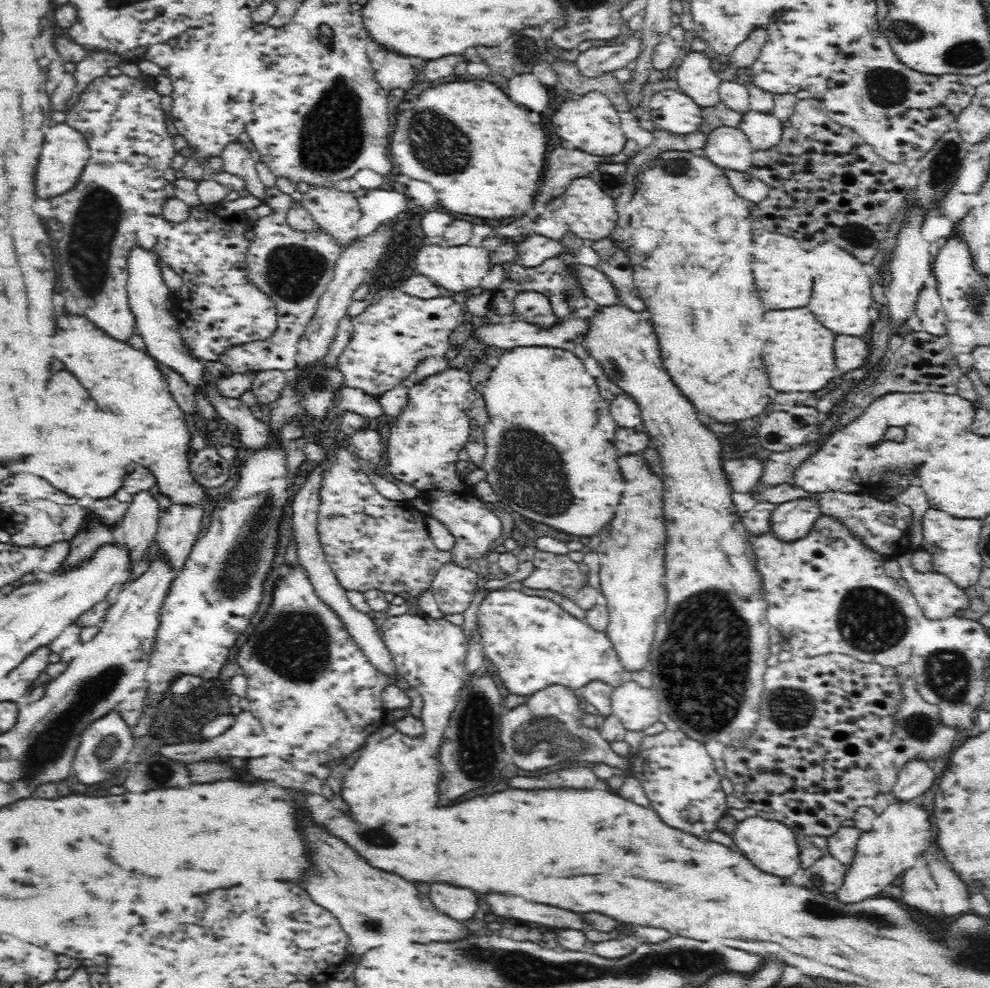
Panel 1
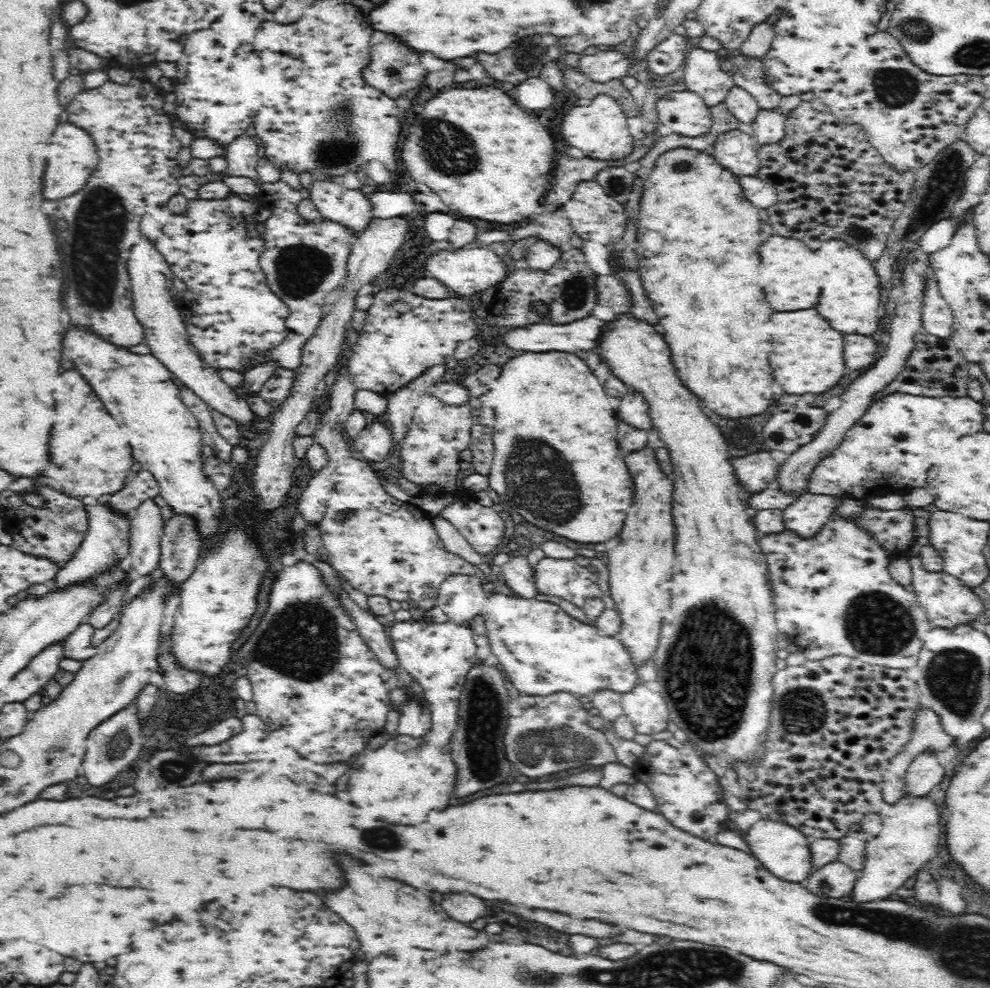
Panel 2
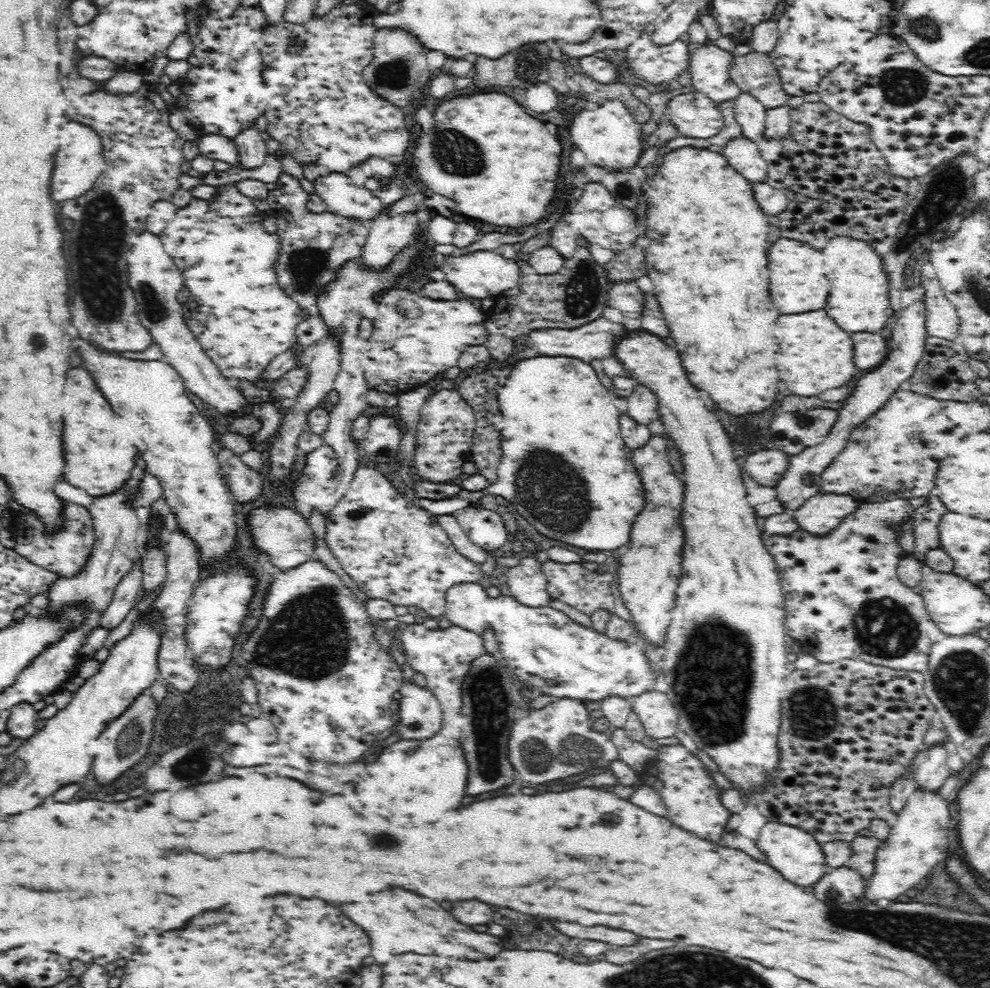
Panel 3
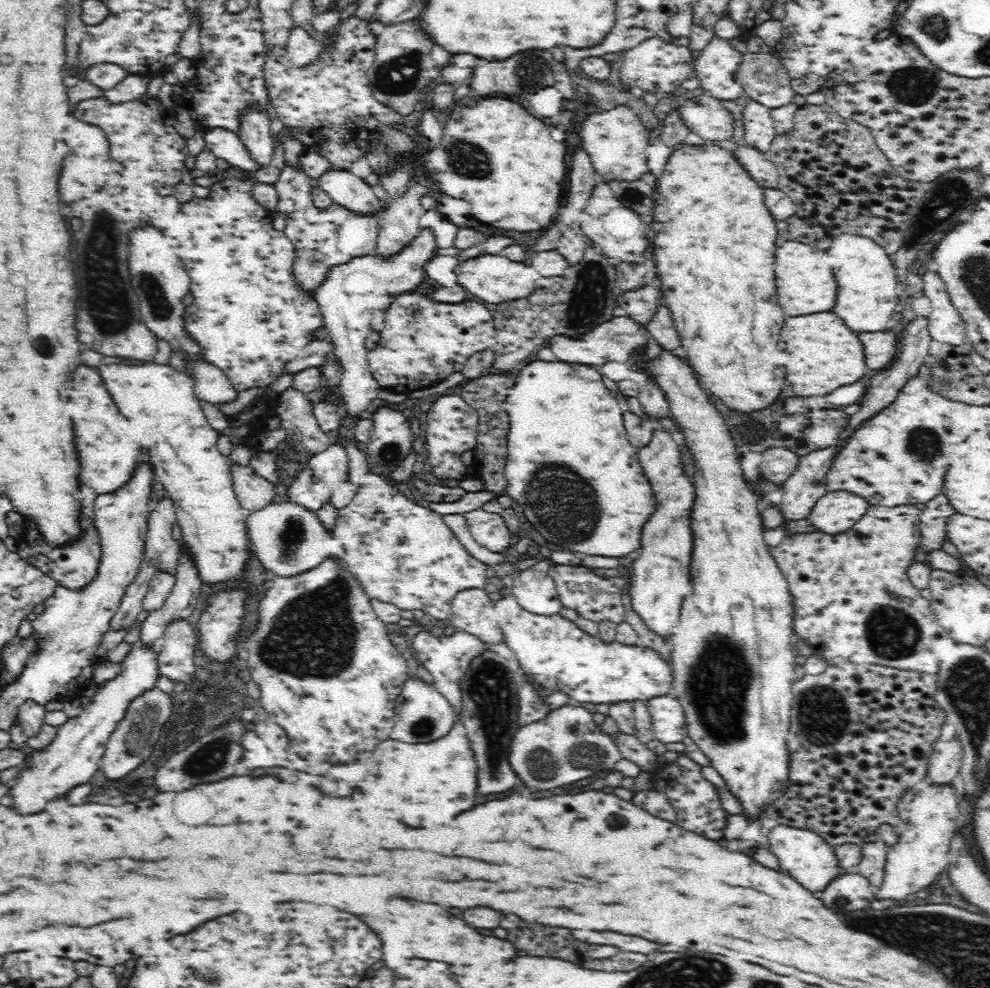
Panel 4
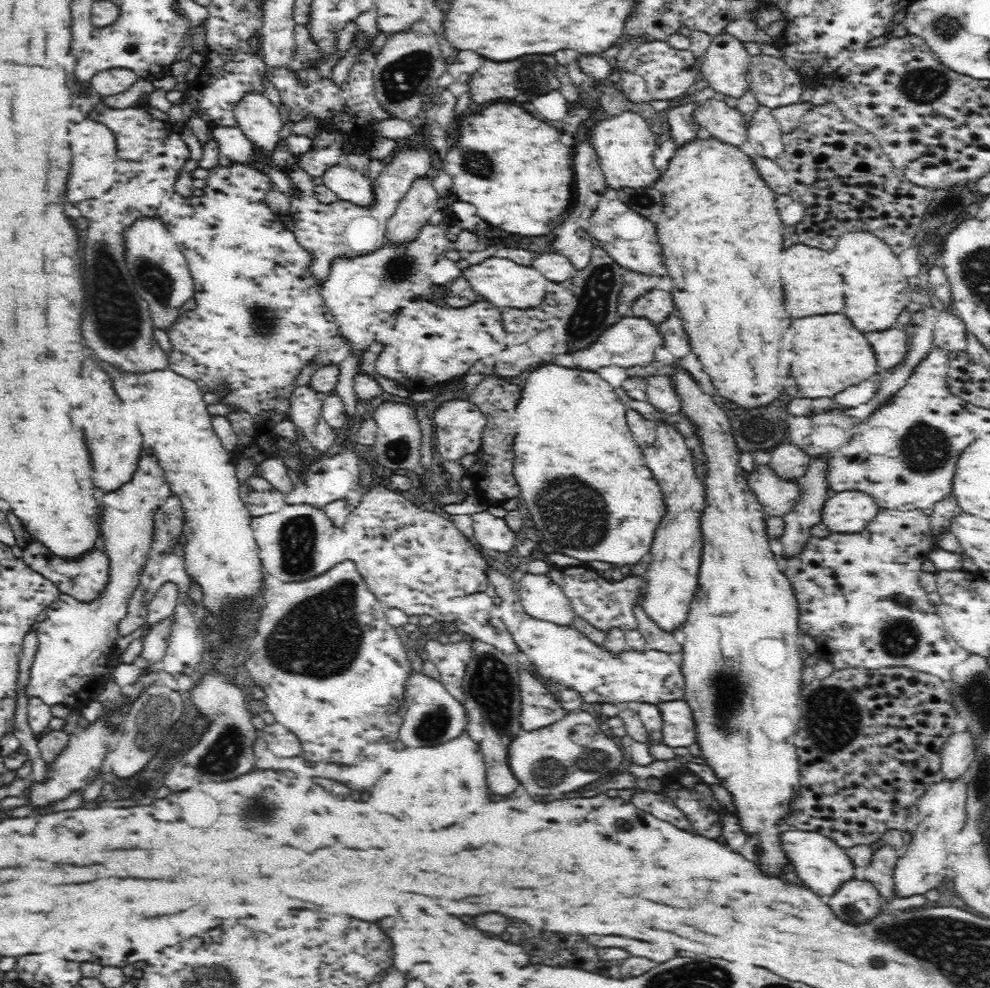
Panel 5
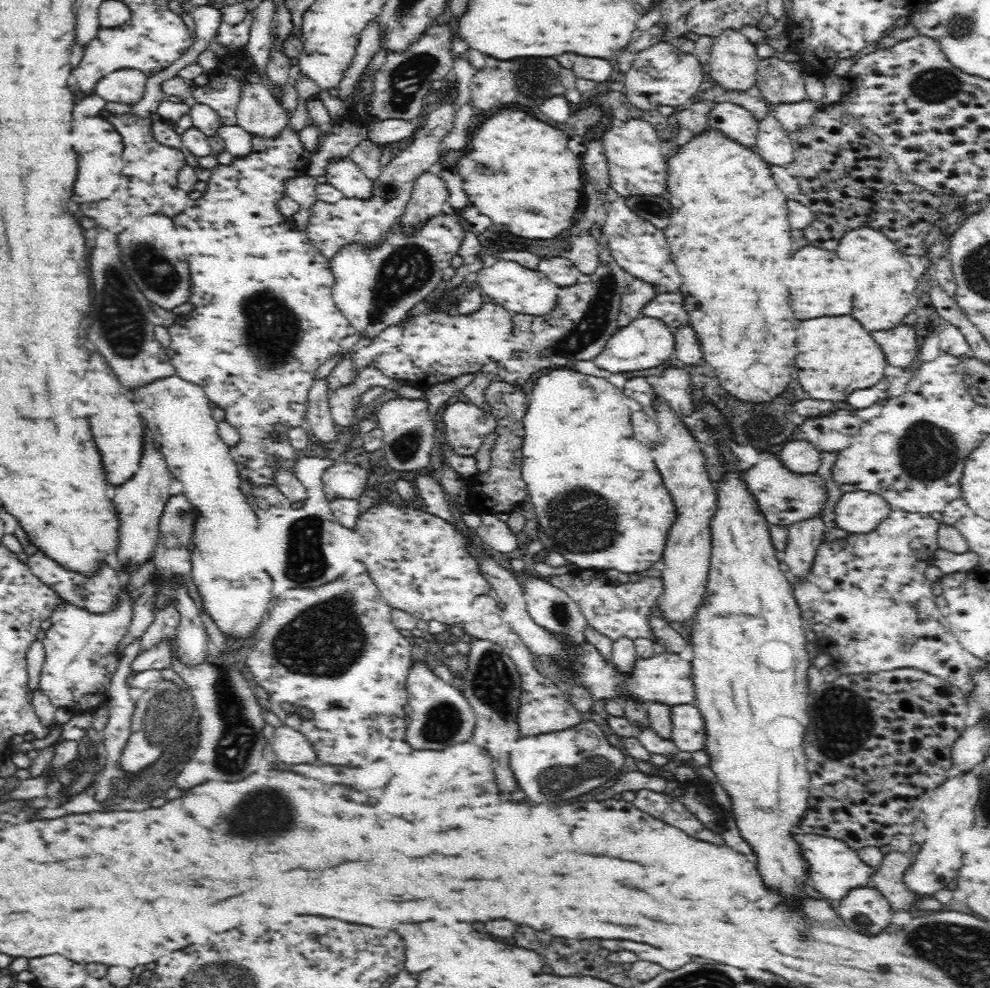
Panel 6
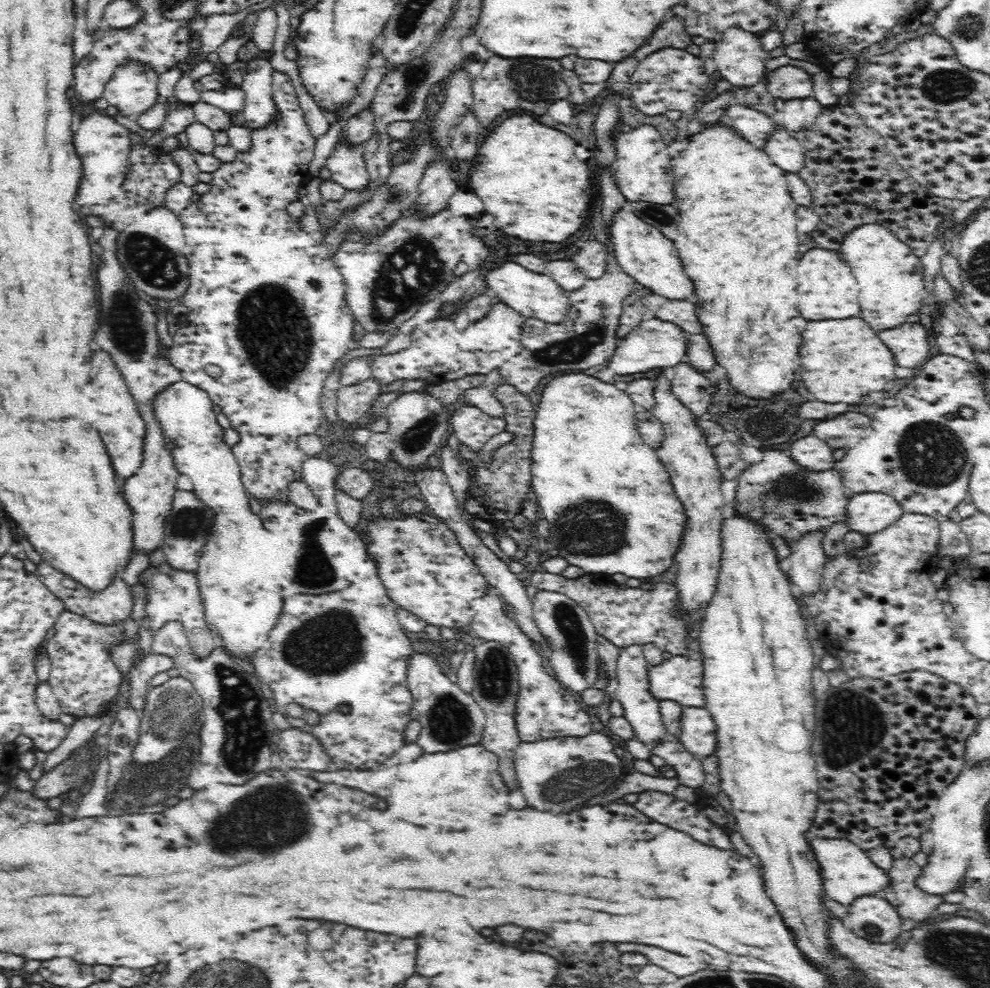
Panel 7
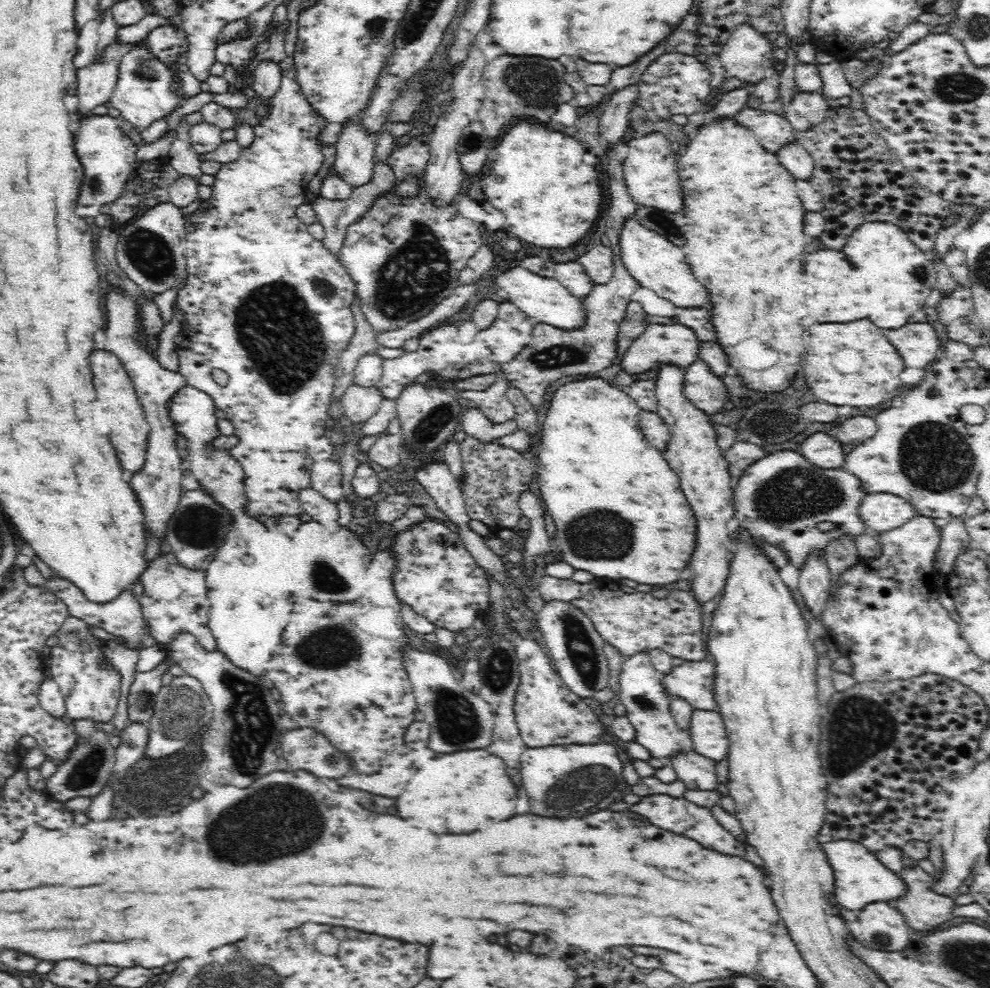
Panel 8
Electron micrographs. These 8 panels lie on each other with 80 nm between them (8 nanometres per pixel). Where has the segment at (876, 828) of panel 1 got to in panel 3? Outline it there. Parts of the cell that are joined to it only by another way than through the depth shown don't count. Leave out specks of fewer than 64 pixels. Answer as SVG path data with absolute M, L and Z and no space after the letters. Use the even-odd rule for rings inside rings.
M915 791L898 814L893 814L885 839L874 851L873 871L863 886L863 898L870 902L896 901L909 889L921 888L930 876L930 868L944 858L948 844L948 830L952 830L948 818L948 804L937 792Z

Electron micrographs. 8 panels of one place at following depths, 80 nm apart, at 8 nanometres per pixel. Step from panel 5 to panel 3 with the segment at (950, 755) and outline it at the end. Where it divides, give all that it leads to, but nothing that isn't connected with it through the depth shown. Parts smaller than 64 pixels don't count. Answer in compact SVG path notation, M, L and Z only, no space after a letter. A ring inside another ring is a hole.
M942 744L925 748L920 753L911 774L919 790L937 792L952 773L952 769L947 765L947 758L948 751Z

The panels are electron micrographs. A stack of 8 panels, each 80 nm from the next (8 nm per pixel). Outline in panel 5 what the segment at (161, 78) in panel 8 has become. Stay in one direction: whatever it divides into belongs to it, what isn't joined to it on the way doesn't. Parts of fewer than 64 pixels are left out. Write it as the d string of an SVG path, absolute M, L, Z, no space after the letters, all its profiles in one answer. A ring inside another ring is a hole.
M107 68L96 72L90 78L90 88L100 97L112 96L125 92L138 81L138 76L132 71L123 68Z

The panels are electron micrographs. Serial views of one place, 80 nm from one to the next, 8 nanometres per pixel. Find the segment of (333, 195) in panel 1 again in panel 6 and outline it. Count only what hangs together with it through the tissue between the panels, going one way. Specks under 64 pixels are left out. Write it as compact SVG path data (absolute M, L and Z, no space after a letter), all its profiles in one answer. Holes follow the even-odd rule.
M349 157L330 162L326 182L339 190L344 198L368 200L373 193L373 181L364 175Z

